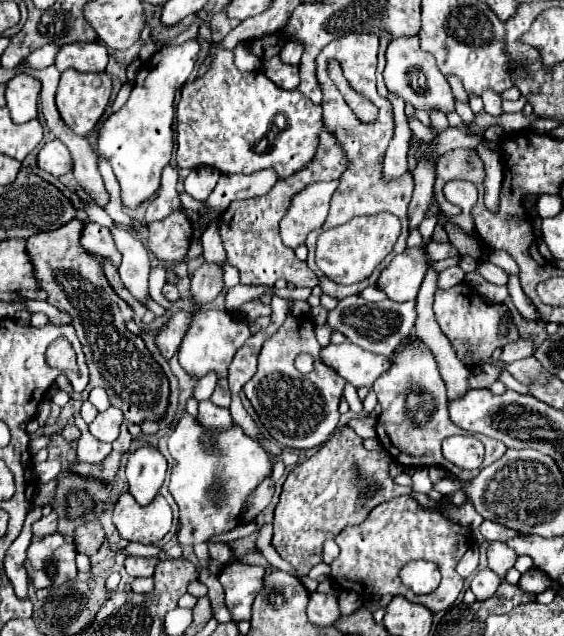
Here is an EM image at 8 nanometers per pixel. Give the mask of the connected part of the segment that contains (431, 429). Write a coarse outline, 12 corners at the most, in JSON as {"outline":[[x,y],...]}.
{"outline":[[402,339],[382,375],[382,447],[404,467],[458,470],[434,353]]}

